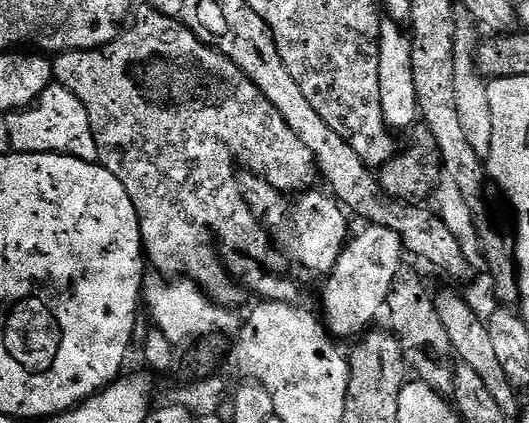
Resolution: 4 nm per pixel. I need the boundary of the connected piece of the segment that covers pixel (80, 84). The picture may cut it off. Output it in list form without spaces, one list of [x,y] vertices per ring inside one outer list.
[[[166,17],[156,18],[156,23],[139,23],[132,31],[124,30],[114,43],[106,43],[104,47],[95,47],[92,51],[65,51],[56,54],[53,59],[53,79],[56,84],[69,90],[88,110],[92,123],[92,131],[95,134],[96,147],[99,150],[98,162],[121,185],[125,185],[125,193],[129,193],[129,201],[133,201],[133,209],[139,218],[139,232],[143,238],[143,249],[146,258],[156,267],[158,274],[163,277],[186,277],[190,282],[199,284],[203,292],[215,303],[223,307],[239,309],[243,303],[245,291],[233,278],[230,270],[219,260],[215,252],[215,235],[227,247],[232,247],[232,252],[242,253],[256,261],[264,261],[271,255],[272,244],[269,242],[268,232],[264,224],[260,222],[250,203],[245,198],[244,188],[239,188],[235,180],[235,163],[248,167],[262,182],[275,188],[280,193],[295,191],[303,193],[316,186],[315,178],[320,178],[320,170],[316,166],[315,155],[306,147],[305,142],[286,123],[285,118],[277,111],[273,104],[266,99],[262,90],[254,84],[245,72],[241,70],[229,57],[207,46],[194,35],[189,28]]]

